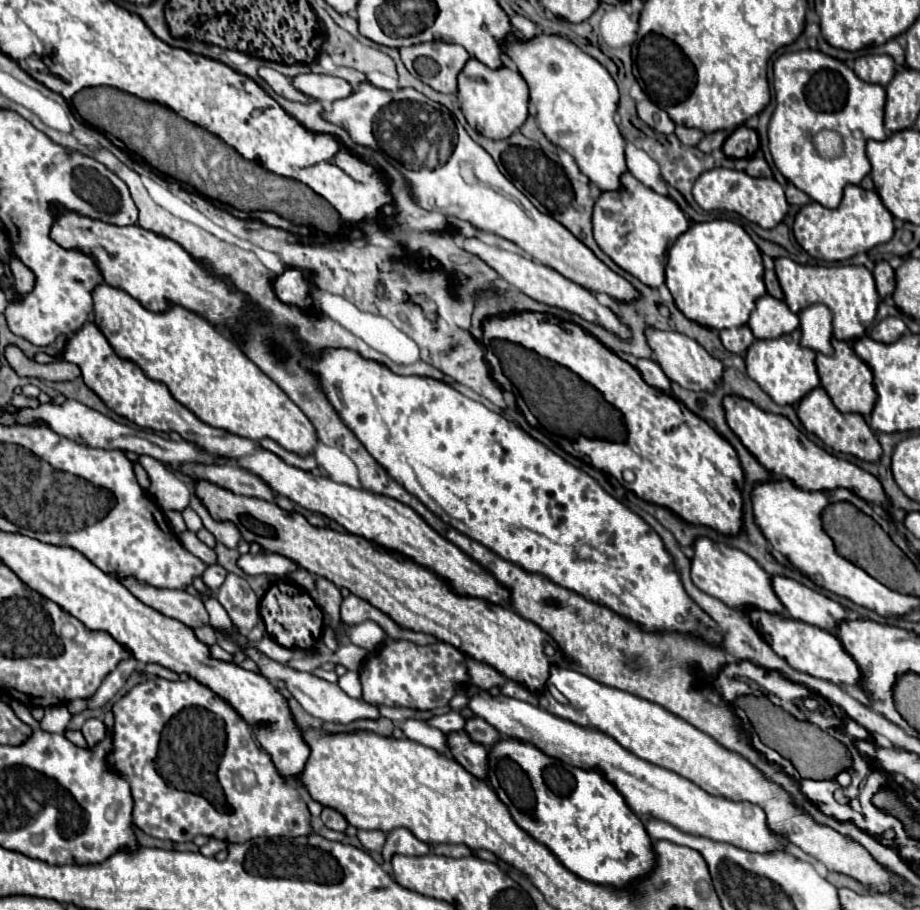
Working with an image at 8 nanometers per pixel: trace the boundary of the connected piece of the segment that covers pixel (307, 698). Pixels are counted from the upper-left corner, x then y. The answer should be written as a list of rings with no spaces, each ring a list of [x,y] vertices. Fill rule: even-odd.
[[[216,630],[216,636],[218,636],[218,638],[226,638],[226,640],[234,642],[236,646],[240,646],[242,652],[246,654],[246,658],[250,658],[250,660],[256,662],[256,666],[260,668],[262,676],[266,676],[266,678],[272,680],[272,682],[282,680],[282,682],[286,684],[288,692],[300,702],[300,706],[302,706],[308,714],[312,714],[312,716],[316,716],[316,718],[320,718],[320,720],[324,720],[324,722],[340,722],[340,724],[350,724],[350,722],[354,722],[354,720],[378,720],[378,718],[380,718],[380,712],[378,712],[376,706],[372,706],[372,704],[368,704],[368,702],[364,702],[364,700],[350,698],[348,694],[344,694],[344,692],[338,688],[338,684],[330,684],[330,682],[326,682],[326,680],[314,676],[312,672],[300,672],[300,670],[296,670],[296,668],[290,668],[290,666],[286,666],[286,664],[280,664],[280,662],[276,662],[276,660],[264,656],[258,648],[254,648],[254,646],[248,644],[248,638],[246,638],[244,634],[240,634],[240,632],[228,632],[228,634],[226,634],[226,632]]]

